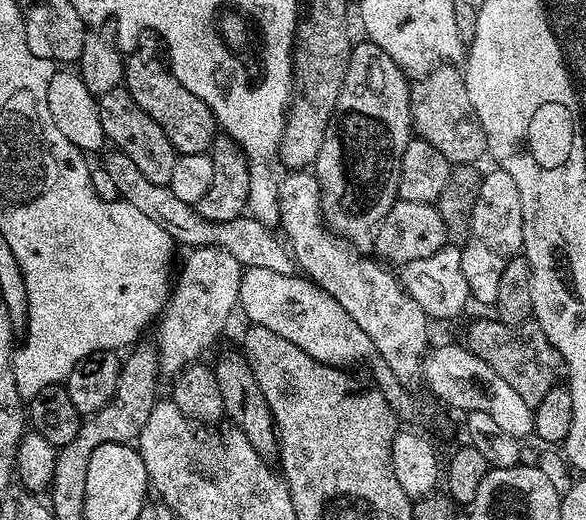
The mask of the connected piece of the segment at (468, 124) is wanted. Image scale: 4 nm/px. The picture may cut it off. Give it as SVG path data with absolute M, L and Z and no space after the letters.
M418 81L413 82L410 87L410 94L412 96L412 130L419 138L430 141L430 145L434 145L434 149L438 149L438 153L442 153L442 157L446 157L449 163L453 165L476 165L481 161L480 158L485 158L486 155L486 144L482 139L482 127L477 126L477 116L474 113L474 105L470 101L470 93L466 89L466 85L463 87L422 87Z

